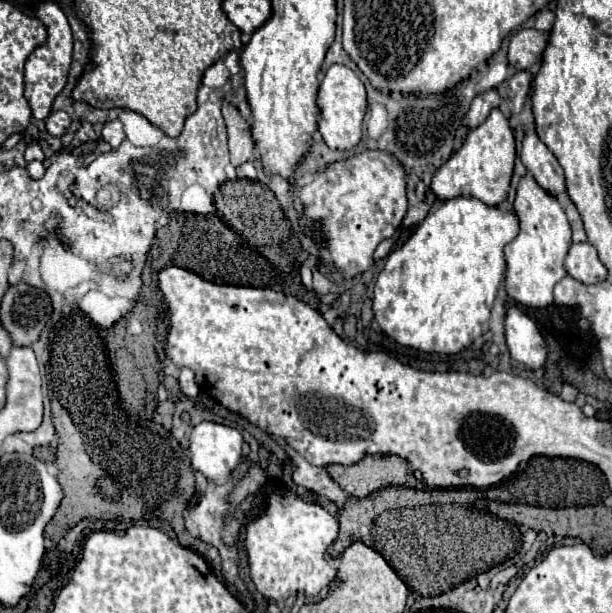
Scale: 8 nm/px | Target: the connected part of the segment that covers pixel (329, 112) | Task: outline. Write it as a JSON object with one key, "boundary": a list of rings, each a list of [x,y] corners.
{"boundary":[[[332,64],[324,74],[316,102],[318,102],[318,130],[324,142],[332,150],[354,148],[362,138],[362,120],[368,108],[366,88],[362,80],[356,76],[356,72],[344,64]]]}

